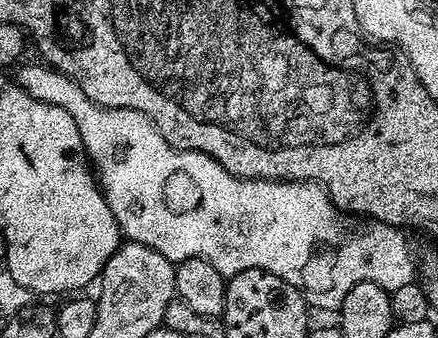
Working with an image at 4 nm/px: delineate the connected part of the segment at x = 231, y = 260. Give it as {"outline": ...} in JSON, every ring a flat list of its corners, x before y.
{"outline":[[23,62,21,66,17,68,19,71,18,75,16,74,16,82,34,99,41,99,47,103,55,103,57,107,63,107,72,117,72,121,76,121,76,129,80,129,82,148,86,150,89,162,96,172,96,179,100,184,100,190,102,194,106,196,106,204,112,209,114,219,118,222,118,228,127,240,143,243,152,249,156,249,156,253,160,253,164,258,170,260,170,262,175,265,182,263,185,259,191,259,193,255,198,255,202,259,212,261,212,265,216,265,218,272,227,277,240,273,244,269,267,271,276,277,280,277,284,281,288,281,288,285,292,285,298,291,302,292,302,298,306,300,311,308,319,307,322,311,337,312,342,306,344,297,348,297,350,290,361,283,375,283,383,287,386,291,392,292,396,289,401,289,403,285,408,285,413,282,416,275,416,259,414,263,413,257,410,256,410,247,406,244,405,237,398,232,401,230,399,230,397,226,388,223,366,221,363,227,358,227,351,233,350,243,342,243,346,239,346,223,342,220,343,212,334,206,330,192,327,191,321,183,317,181,287,181,284,179,244,179,241,175,228,173,226,167,219,165,212,155,207,155,204,151,185,151,179,147,173,147,173,145,159,133,154,122,144,113,133,111,131,107,107,107,99,103,94,103,82,92,80,85,75,83,69,75,64,74,63,71,59,71,49,65,43,65,41,62,38,62,39,64,25,63,26,62]]}

